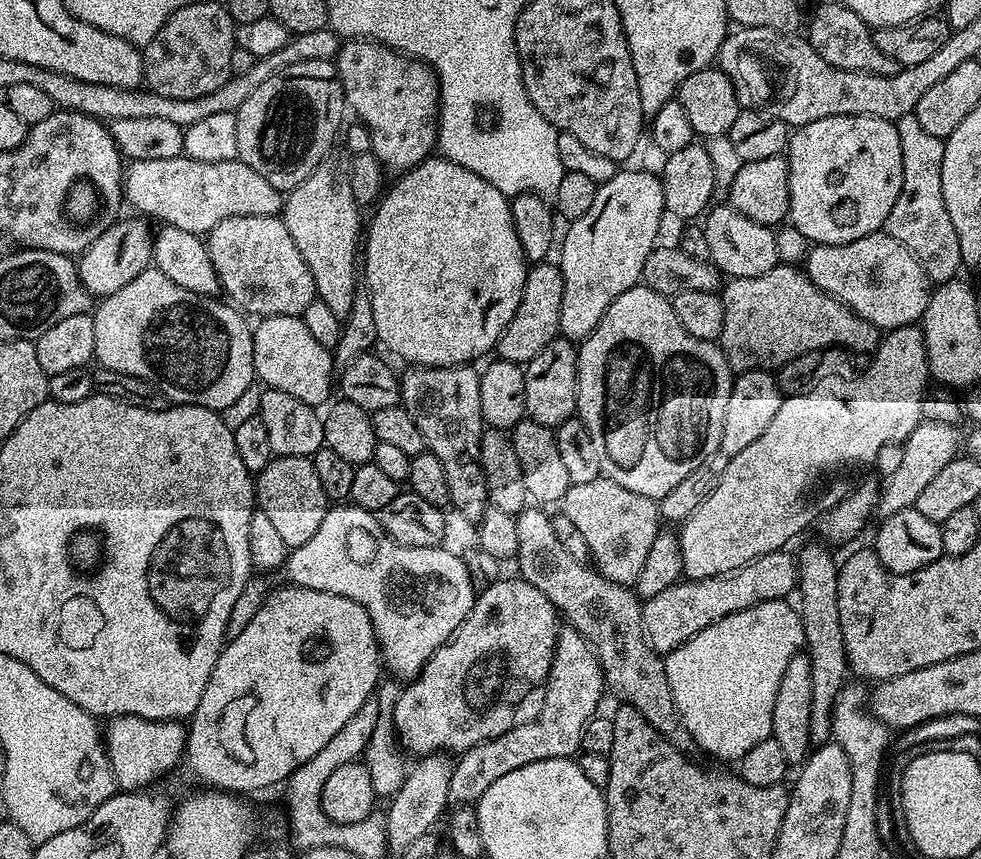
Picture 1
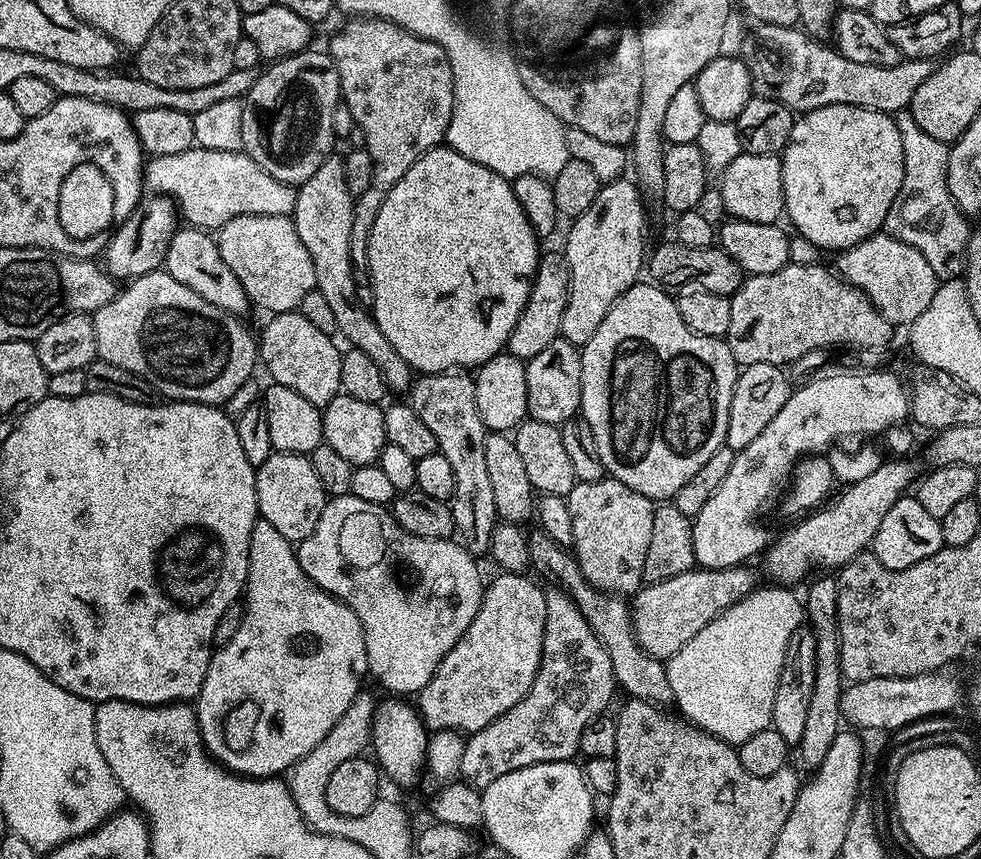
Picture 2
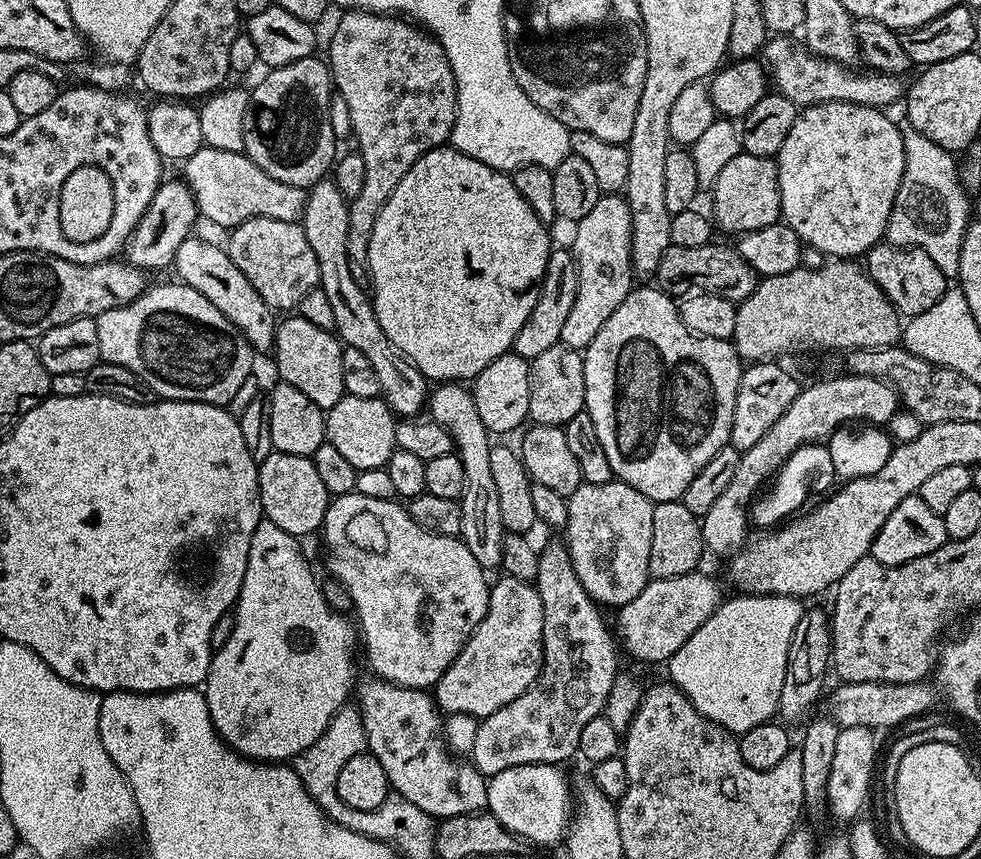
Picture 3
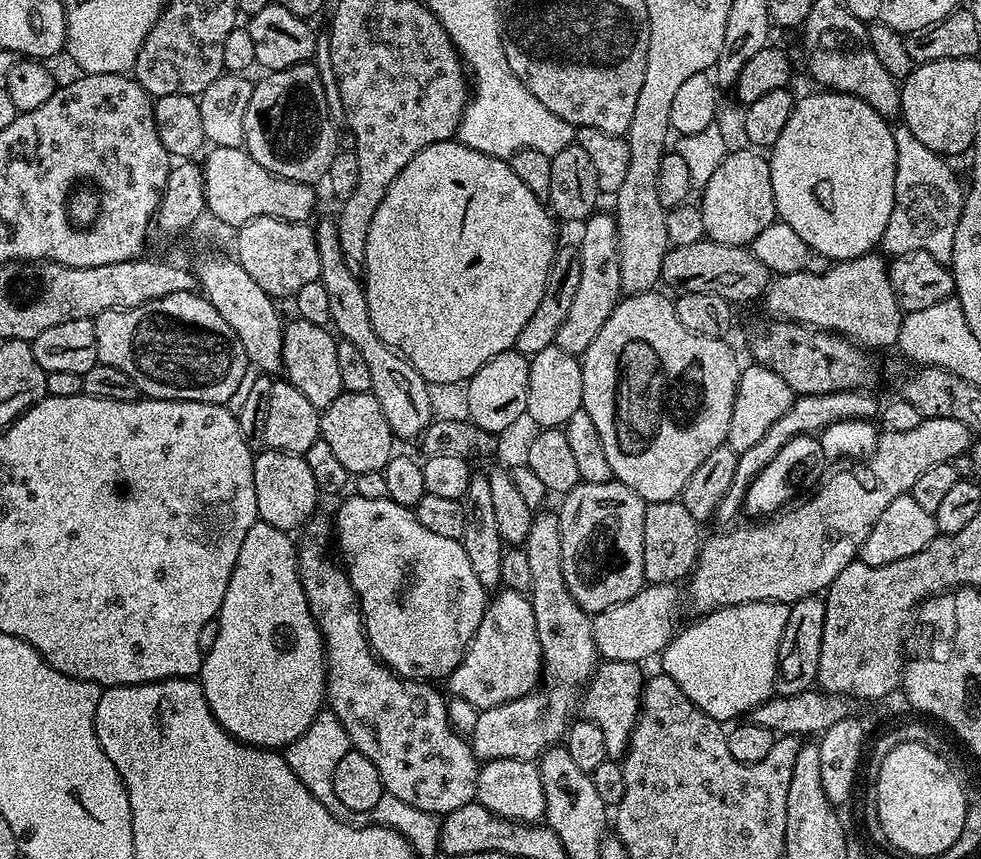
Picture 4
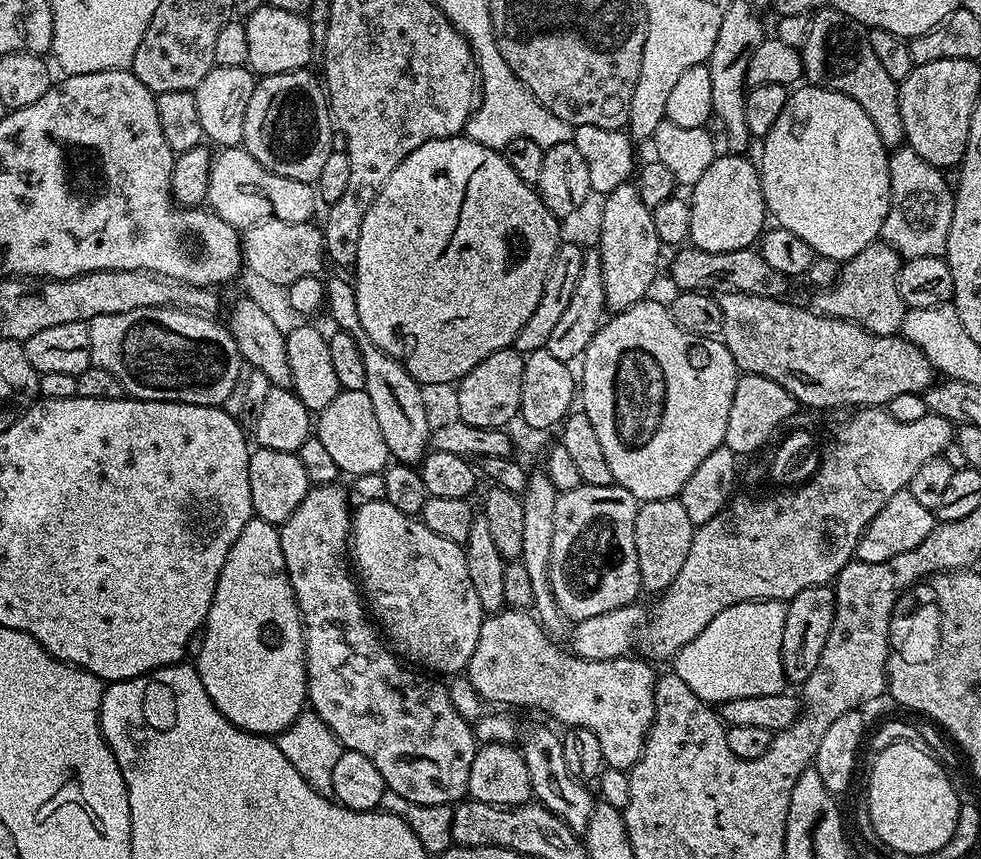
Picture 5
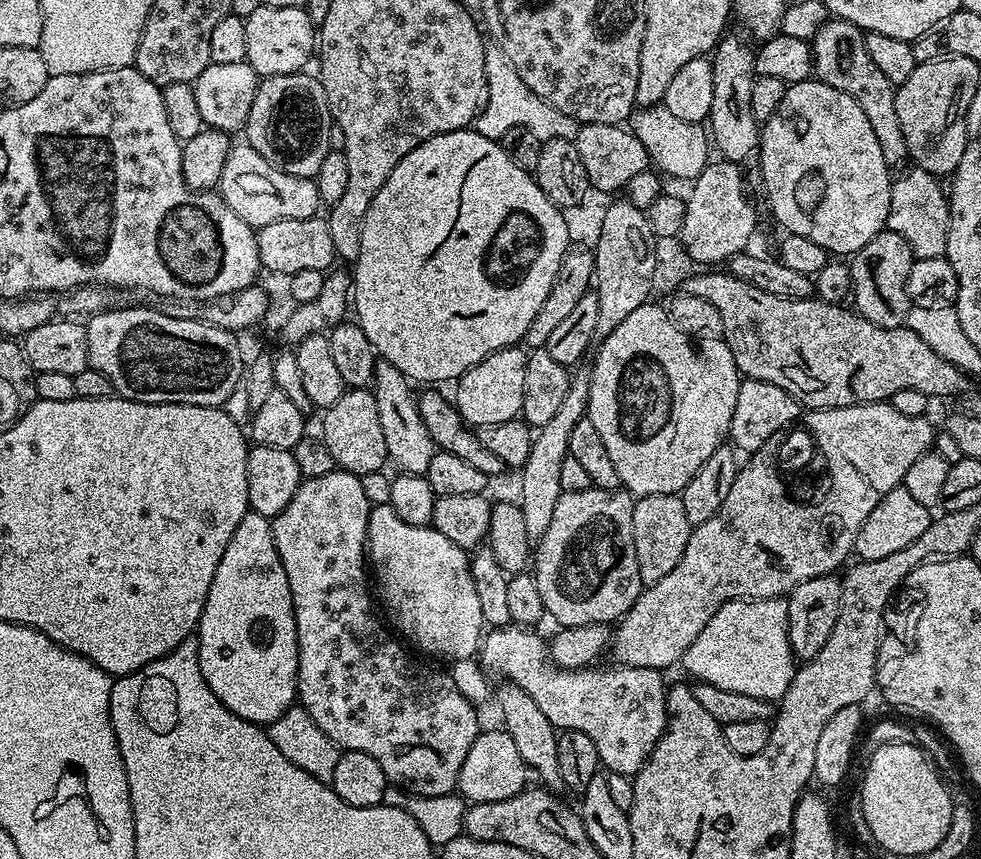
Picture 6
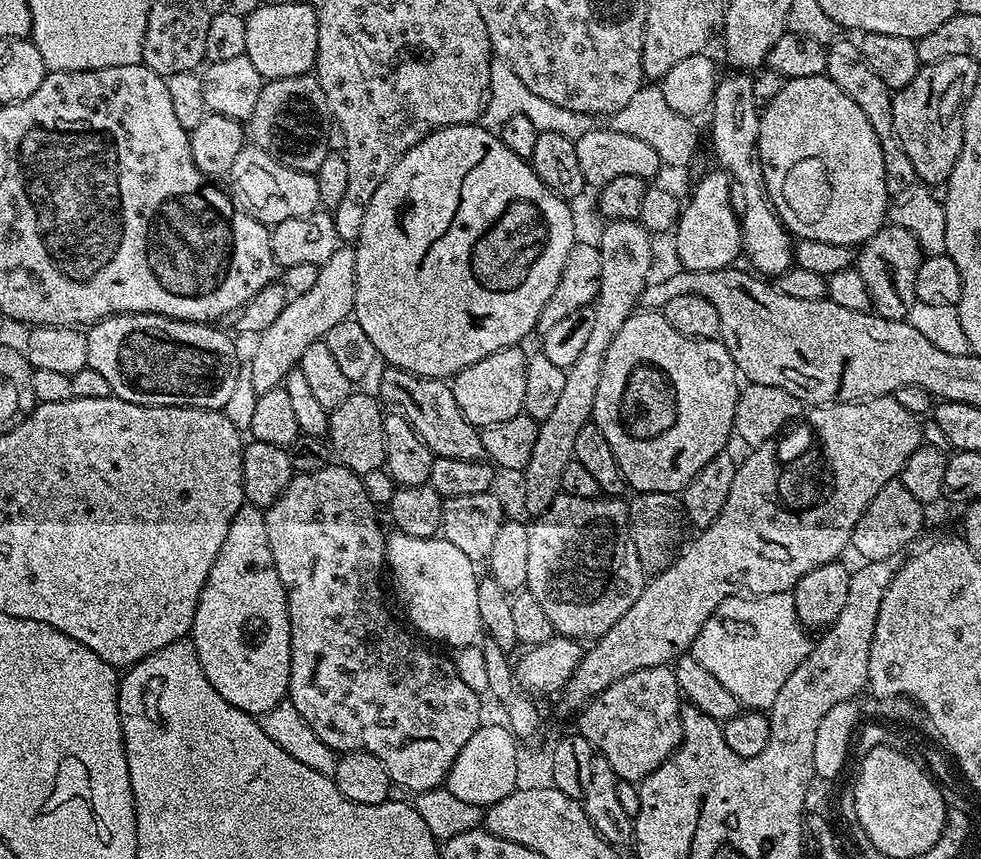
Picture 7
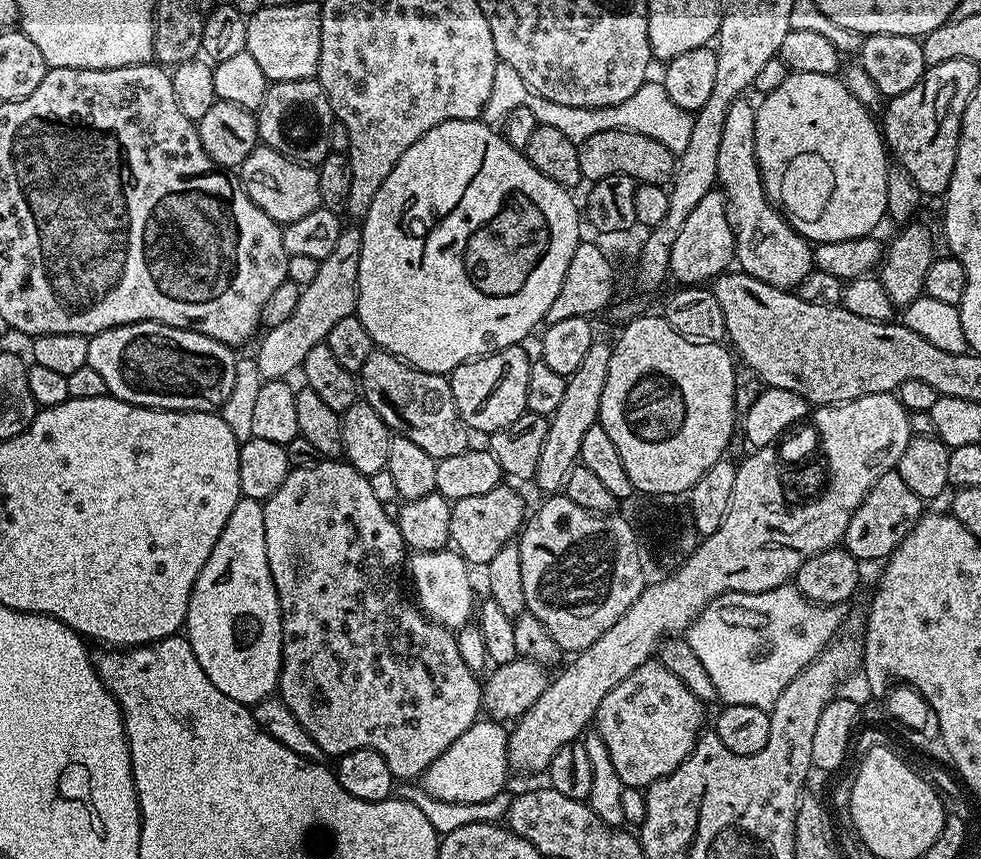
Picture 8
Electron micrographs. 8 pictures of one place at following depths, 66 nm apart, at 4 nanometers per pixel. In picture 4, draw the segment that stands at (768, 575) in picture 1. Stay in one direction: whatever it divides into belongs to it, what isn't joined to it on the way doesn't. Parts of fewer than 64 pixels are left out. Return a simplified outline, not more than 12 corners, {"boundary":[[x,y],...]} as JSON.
{"boundary":[[645,583],[592,616],[604,660],[659,657],[678,631],[673,584]]}

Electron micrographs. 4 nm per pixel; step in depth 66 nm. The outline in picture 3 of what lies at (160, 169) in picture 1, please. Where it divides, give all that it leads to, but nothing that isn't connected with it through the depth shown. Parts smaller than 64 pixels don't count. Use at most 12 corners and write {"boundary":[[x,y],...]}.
{"boundary":[[244,152],[183,161],[199,215],[231,230],[255,216],[297,222],[308,192]]}

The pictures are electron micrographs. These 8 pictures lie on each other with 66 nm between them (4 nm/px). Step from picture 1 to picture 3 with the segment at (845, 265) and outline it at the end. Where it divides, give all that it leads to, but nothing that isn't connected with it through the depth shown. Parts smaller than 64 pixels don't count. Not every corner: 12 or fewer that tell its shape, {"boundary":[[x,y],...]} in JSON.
{"boundary":[[881,242],[866,271],[901,317],[950,288],[922,249]]}

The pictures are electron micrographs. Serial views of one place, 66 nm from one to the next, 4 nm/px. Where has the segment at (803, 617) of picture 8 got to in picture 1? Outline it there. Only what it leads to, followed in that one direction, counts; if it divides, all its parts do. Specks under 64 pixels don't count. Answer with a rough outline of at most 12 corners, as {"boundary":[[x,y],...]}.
{"boundary":[[787,599],[738,610],[663,657],[697,749],[771,737],[804,648]]}

